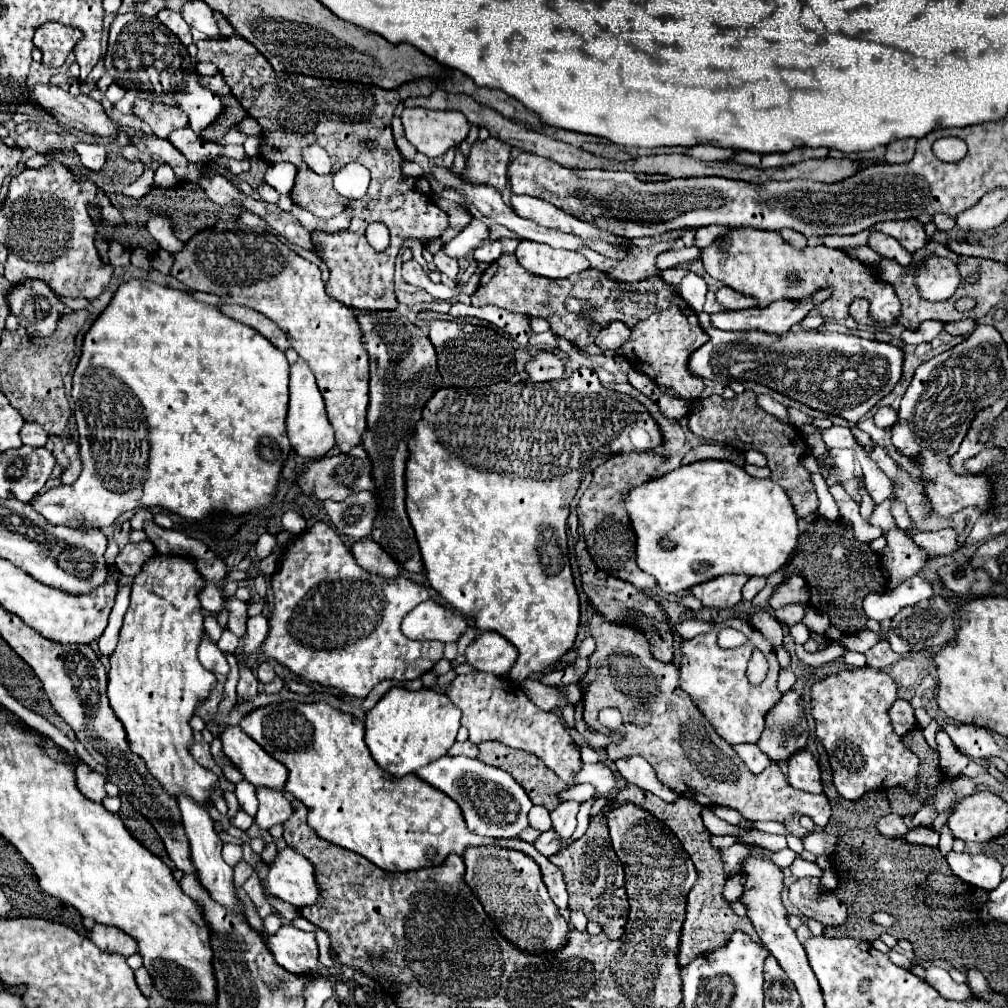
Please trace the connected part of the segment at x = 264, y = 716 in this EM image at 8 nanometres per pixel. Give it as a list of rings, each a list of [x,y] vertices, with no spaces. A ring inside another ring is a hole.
[[[281,702],[281,704],[271,704],[265,708],[253,710],[249,716],[241,720],[241,728],[259,746],[263,746],[265,752],[269,752],[275,760],[287,766],[289,778],[287,778],[285,790],[291,792],[297,800],[301,800],[307,806],[309,826],[327,842],[365,856],[385,872],[409,872],[409,870],[419,870],[427,866],[439,866],[449,854],[463,856],[463,852],[471,846],[497,844],[501,848],[519,850],[539,864],[543,882],[549,888],[549,896],[557,904],[557,908],[567,908],[567,888],[563,882],[563,874],[541,852],[537,852],[533,844],[525,840],[509,840],[509,838],[499,838],[499,840],[481,838],[467,828],[461,808],[447,794],[441,794],[441,790],[433,790],[433,786],[421,782],[417,776],[405,776],[401,780],[391,778],[373,760],[363,740],[365,726],[355,716],[345,714],[325,702],[315,702],[315,704]],[[433,822],[439,824],[435,830],[433,830]]]

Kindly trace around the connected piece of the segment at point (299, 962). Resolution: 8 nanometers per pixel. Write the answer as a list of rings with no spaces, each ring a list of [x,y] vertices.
[[[283,924],[275,934],[269,936],[269,948],[275,960],[293,974],[315,972],[319,954],[315,936],[311,932],[303,932],[293,928],[291,924]]]

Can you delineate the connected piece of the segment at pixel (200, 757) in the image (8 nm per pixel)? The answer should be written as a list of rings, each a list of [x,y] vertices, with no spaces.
[[[195,732],[193,736],[195,736],[195,742],[193,742],[193,746],[191,746],[193,758],[195,758],[201,766],[205,766],[205,768],[213,770],[217,776],[221,776],[221,768],[215,764],[213,756],[211,756],[211,750],[209,750],[209,744],[203,740],[201,732]]]

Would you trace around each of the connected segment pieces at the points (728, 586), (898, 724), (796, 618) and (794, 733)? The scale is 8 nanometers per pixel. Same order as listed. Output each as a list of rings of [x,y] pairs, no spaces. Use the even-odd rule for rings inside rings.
[[[719,576],[709,582],[691,588],[691,594],[707,608],[735,608],[741,602],[741,588],[747,582],[745,576]]]
[[[895,700],[895,704],[889,710],[889,718],[893,724],[895,734],[903,736],[905,732],[909,732],[909,728],[915,726],[915,716],[913,716],[913,708],[907,700]]]
[[[797,604],[785,606],[785,608],[781,608],[781,610],[775,612],[777,620],[779,620],[781,624],[785,624],[785,626],[793,626],[793,624],[801,622],[801,620],[803,620],[803,614],[805,614],[805,608],[803,608],[803,606],[797,606]]]
[[[795,690],[783,694],[781,702],[765,718],[765,730],[757,744],[771,760],[787,760],[793,752],[805,748],[809,738],[807,720],[803,720],[803,698]]]

